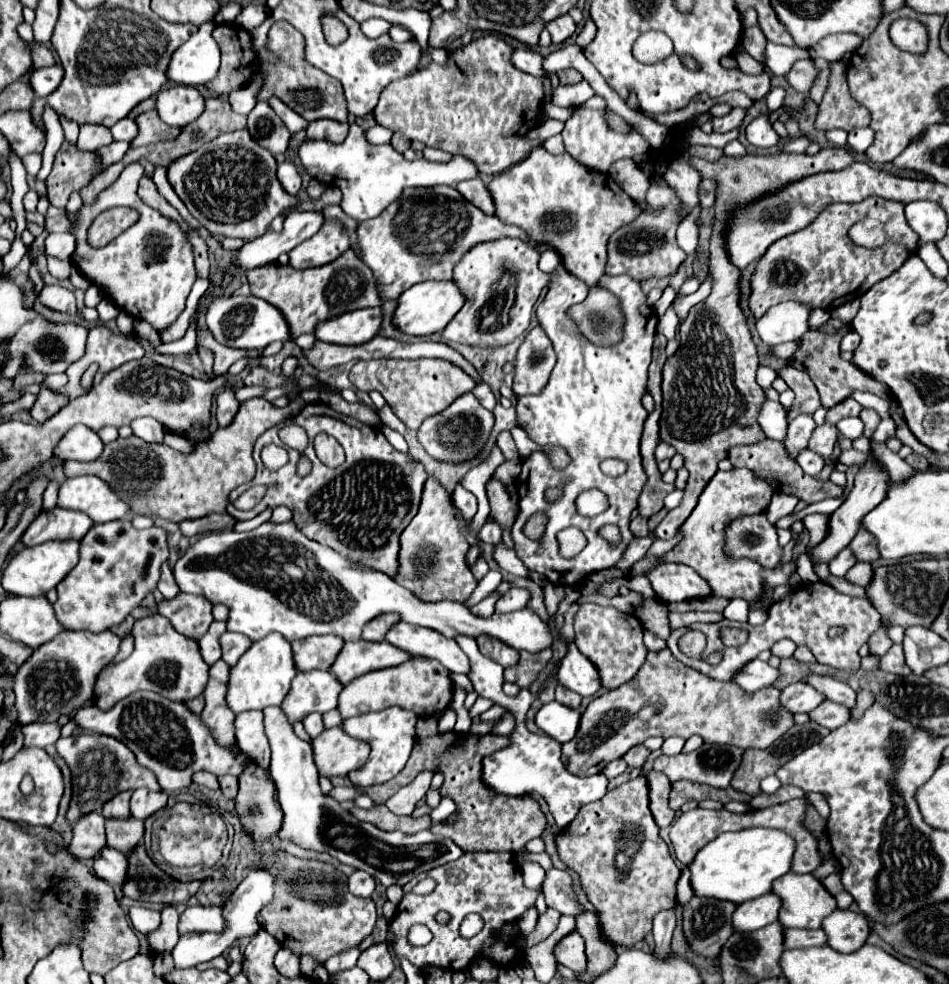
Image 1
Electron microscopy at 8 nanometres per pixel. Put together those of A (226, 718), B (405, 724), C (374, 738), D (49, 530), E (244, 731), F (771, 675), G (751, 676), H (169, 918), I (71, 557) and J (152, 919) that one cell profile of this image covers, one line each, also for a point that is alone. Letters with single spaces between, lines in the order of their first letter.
A
B C
D
E
F G
H
I
J

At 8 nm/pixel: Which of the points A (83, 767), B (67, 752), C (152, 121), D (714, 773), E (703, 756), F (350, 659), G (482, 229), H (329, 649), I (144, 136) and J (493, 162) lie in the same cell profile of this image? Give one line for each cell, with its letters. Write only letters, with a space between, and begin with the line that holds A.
A B
C I
D E
F
G
H
J

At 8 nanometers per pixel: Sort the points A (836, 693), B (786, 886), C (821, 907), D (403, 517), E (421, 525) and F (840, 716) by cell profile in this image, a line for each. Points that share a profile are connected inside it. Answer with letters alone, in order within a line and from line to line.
A
B C
D
E
F

